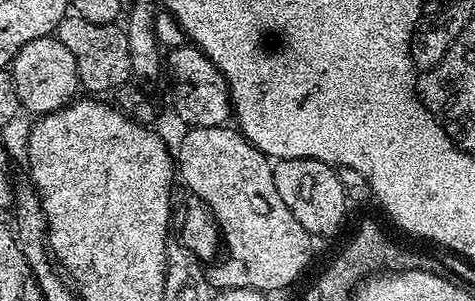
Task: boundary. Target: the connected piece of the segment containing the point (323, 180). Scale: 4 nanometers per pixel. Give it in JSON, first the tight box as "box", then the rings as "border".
{"box":[272,158,350,234],"border":[[[281,158],[273,165],[272,171],[278,196],[282,196],[286,207],[294,212],[294,219],[306,228],[308,234],[332,234],[343,224],[344,213],[350,209],[350,203],[336,170],[328,163],[313,158]]]}

